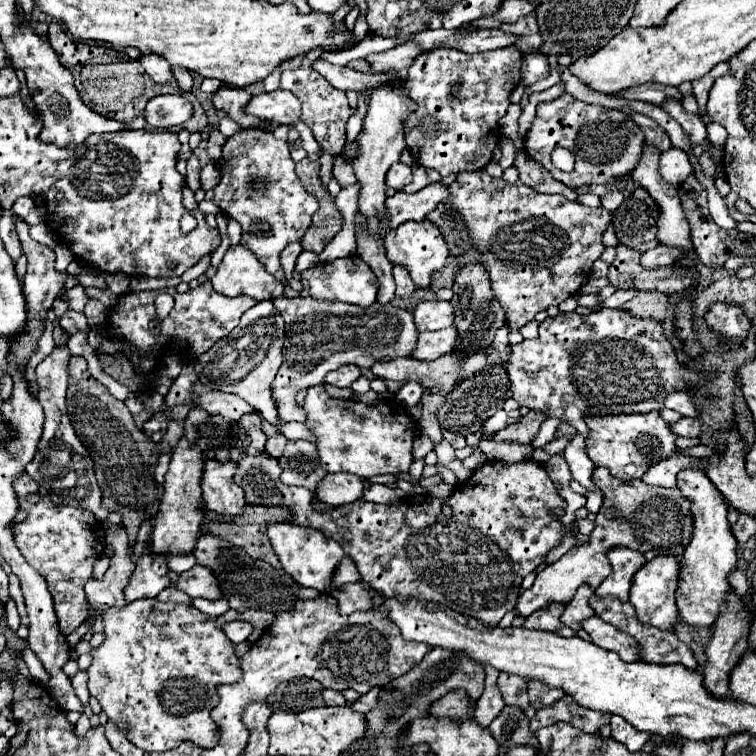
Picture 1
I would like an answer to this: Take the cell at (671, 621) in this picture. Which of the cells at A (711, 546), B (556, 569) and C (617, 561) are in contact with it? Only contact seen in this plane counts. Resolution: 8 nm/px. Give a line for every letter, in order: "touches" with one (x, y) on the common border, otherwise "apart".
A: touches (677, 589)
B: touches (670, 555)
C: touches (632, 581)

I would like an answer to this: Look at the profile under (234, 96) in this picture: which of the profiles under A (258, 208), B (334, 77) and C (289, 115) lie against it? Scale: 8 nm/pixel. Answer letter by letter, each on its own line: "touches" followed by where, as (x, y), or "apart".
A: touches (255, 128)
B: apart
C: touches (254, 114)

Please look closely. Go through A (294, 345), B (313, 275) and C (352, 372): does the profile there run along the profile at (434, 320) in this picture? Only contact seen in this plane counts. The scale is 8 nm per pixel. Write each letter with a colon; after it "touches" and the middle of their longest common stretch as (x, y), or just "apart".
A: touches (414, 323)
B: apart
C: apart

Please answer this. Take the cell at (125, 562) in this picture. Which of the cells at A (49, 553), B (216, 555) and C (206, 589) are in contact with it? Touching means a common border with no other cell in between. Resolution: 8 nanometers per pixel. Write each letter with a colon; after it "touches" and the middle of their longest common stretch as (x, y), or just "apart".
A: touches (85, 591)
B: apart
C: apart

